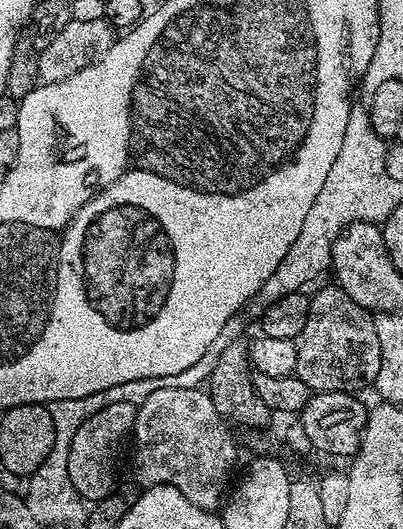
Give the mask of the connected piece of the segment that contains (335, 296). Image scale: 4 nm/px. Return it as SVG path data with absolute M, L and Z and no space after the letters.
M337 284L313 291L308 324L297 338L294 377L304 380L311 392L362 392L380 372L380 336L376 336L371 311L360 308Z

